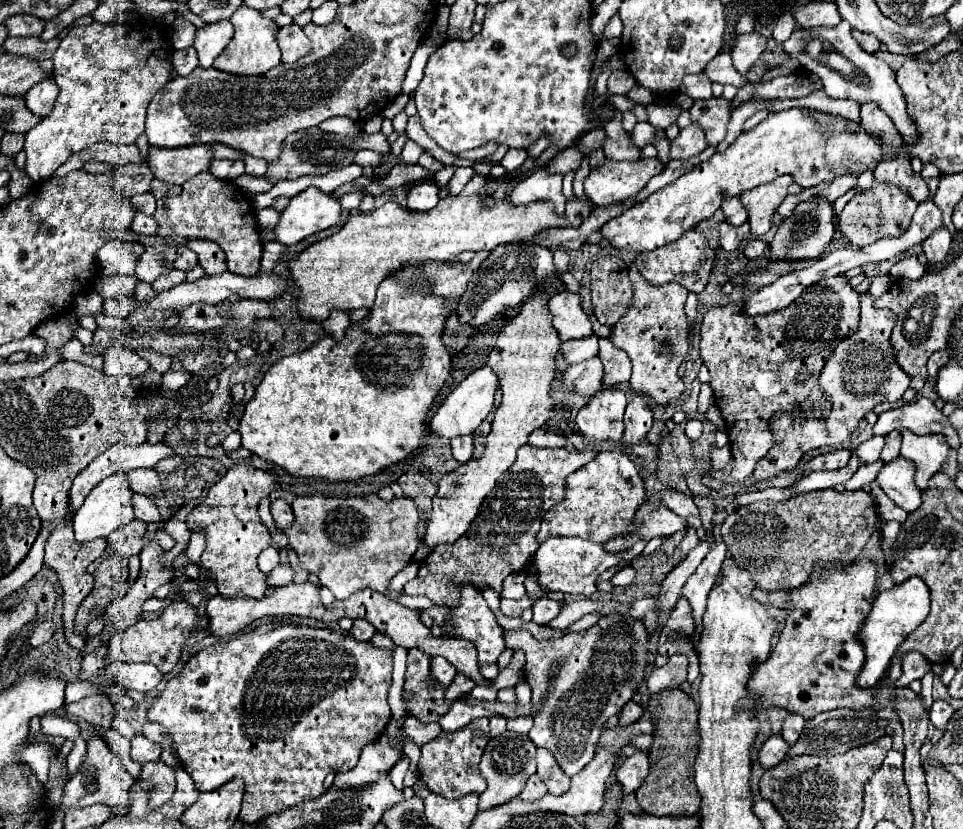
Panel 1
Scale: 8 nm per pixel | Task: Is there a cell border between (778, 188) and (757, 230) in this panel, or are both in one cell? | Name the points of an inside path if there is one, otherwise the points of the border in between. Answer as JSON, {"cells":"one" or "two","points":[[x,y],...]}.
{"cells":"one","points":[[755,220]]}

